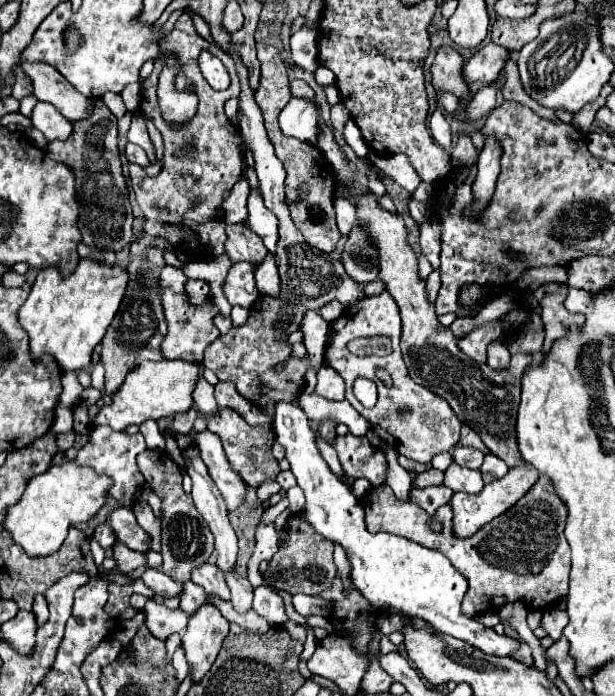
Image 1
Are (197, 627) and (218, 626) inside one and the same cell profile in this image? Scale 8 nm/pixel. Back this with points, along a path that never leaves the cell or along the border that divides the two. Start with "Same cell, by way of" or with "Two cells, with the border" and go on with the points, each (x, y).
Same cell, by way of (208, 625)

